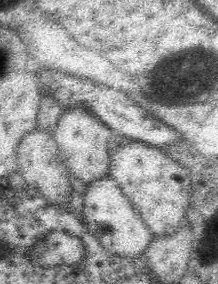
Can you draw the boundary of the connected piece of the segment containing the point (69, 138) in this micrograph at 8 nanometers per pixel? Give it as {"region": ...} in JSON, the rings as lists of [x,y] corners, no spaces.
{"region":[[[84,106],[66,109],[60,118],[53,137],[60,149],[59,157],[67,166],[74,183],[81,187],[104,176],[109,176],[111,146],[116,140],[112,131]]]}

